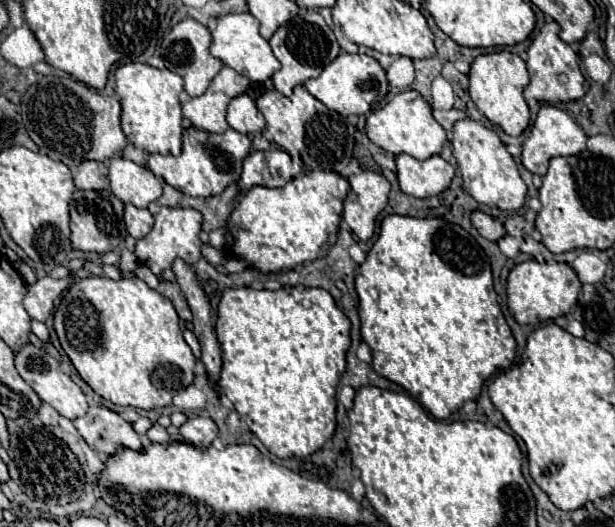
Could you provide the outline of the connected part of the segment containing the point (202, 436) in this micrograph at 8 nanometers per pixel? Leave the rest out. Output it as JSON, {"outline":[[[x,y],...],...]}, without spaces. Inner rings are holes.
{"outline":[[[195,416],[189,418],[181,428],[181,436],[185,442],[193,444],[195,448],[207,448],[217,436],[217,426],[209,416]]]}

